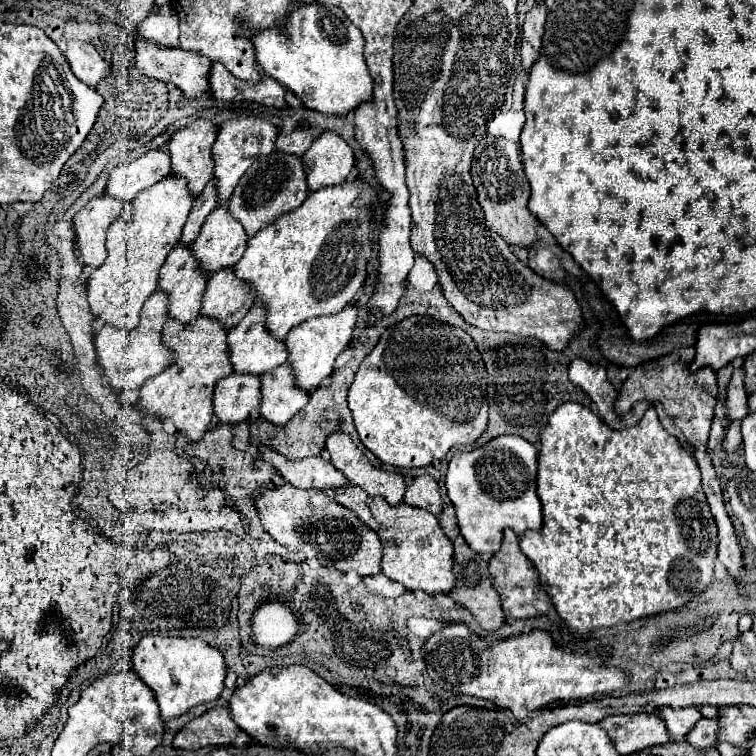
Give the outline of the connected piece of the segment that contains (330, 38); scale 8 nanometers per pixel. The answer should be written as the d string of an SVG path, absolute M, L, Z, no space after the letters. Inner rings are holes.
M319 2L299 4L299 6L295 6L293 12L287 14L287 20L283 22L283 26L265 28L265 30L251 30L251 26L247 26L247 22L237 20L237 30L253 42L255 56L257 56L257 62L259 62L261 70L267 76L281 82L285 88L289 88L307 108L343 116L343 114L351 112L353 108L357 108L361 102L371 100L373 80L371 80L365 56L363 56L365 38L359 32L359 28L353 26L345 18L345 12L341 8L323 6Z

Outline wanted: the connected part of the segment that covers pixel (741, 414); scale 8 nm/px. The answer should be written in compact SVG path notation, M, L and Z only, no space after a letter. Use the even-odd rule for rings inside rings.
M733 368L731 382L727 386L727 398L725 398L725 416L727 424L723 430L727 430L735 420L743 420L749 414L749 392L745 390L745 370L743 368Z

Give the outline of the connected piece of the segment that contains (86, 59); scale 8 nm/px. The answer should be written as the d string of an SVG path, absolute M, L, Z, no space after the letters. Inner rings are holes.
M67 40L65 42L65 56L69 60L71 70L75 76L85 82L87 86L97 86L101 78L109 74L109 64L99 56L93 44L81 40Z

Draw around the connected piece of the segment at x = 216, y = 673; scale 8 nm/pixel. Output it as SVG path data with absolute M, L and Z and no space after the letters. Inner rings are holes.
M167 636L141 638L133 650L133 668L139 678L153 690L163 720L181 716L201 702L215 700L223 692L223 680L227 672L221 652L209 646L205 640Z

